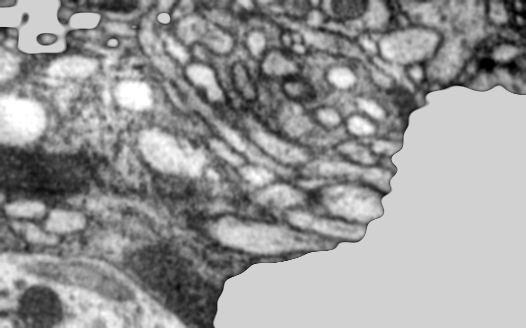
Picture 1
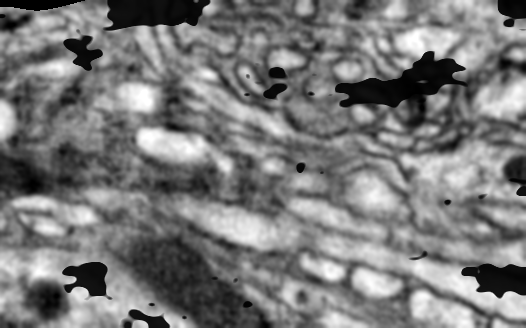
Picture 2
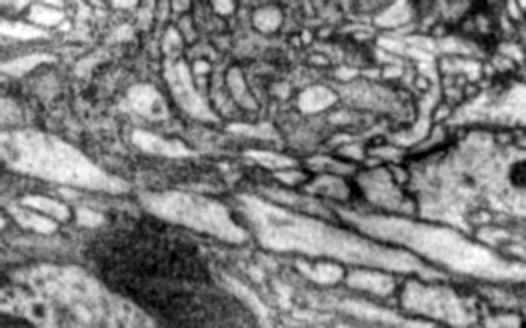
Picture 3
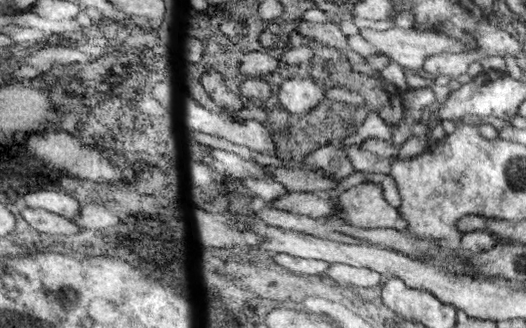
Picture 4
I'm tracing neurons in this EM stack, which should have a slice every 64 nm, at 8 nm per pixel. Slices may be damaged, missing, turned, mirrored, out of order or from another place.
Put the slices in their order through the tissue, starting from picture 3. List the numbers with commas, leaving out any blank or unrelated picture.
3, 4, 2, 1

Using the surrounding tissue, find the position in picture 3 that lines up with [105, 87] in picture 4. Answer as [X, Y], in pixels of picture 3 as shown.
[81, 88]

